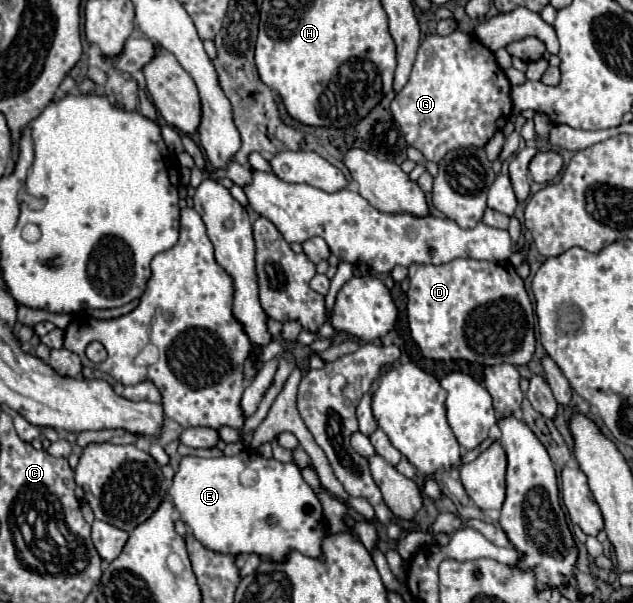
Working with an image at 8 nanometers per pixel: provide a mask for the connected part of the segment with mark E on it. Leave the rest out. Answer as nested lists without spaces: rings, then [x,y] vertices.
[[[243,450],[237,456],[221,458],[183,456],[179,462],[179,470],[173,476],[169,496],[173,498],[181,520],[209,550],[233,556],[255,552],[261,558],[277,562],[285,560],[291,550],[299,550],[301,554],[311,558],[321,558],[321,540],[325,536],[321,502],[293,462],[283,464],[275,458],[263,458],[255,450]]]

